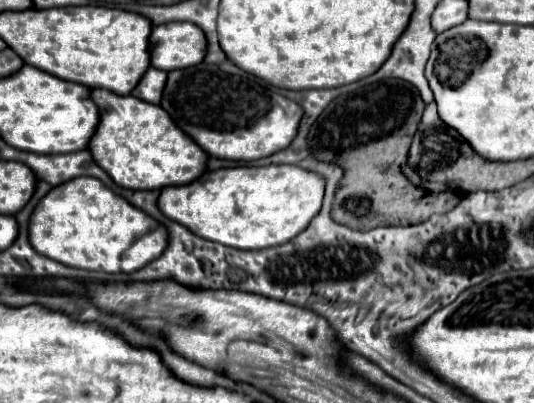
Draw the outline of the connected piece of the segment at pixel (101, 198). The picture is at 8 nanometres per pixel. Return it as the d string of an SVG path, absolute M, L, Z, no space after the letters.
M76 177L58 187L54 187L34 209L30 219L30 243L32 247L68 267L104 271L104 273L132 273L154 261L168 247L168 229L158 223L138 207L130 205L124 197L110 191L100 179L94 177Z

